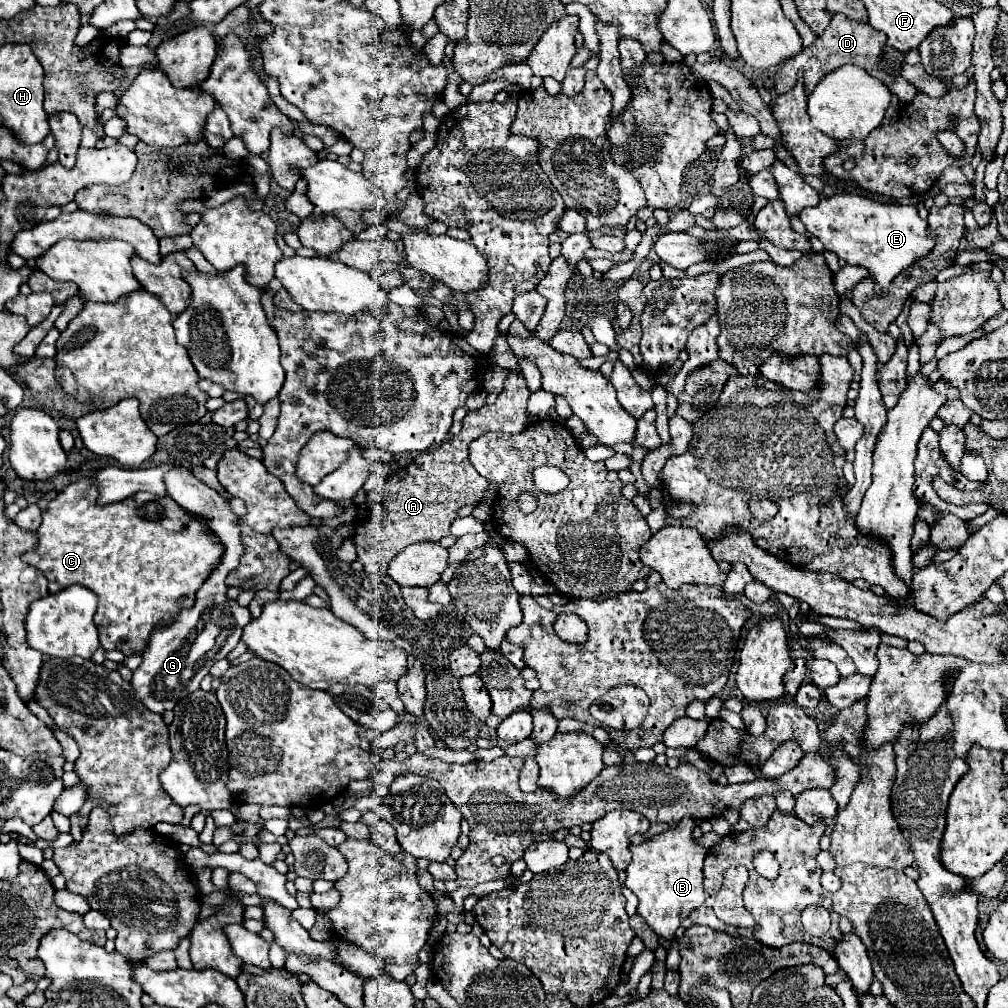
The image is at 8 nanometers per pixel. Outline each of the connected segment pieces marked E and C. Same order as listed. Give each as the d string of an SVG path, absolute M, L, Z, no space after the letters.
M835 194L823 198L817 206L805 208L799 218L829 252L835 252L849 266L867 268L877 296L885 296L891 280L901 270L911 268L925 258L937 242L937 232L931 230L927 220L919 216L917 206L881 204L857 194Z
M91 480L69 484L49 502L41 516L43 522L37 530L39 542L33 550L23 554L23 560L47 576L49 594L57 594L71 584L81 584L93 590L99 598L95 626L99 630L101 648L121 650L125 656L141 654L157 626L171 624L183 608L195 604L195 592L209 576L211 568L219 564L225 550L223 544L215 544L211 536L203 534L203 524L189 518L171 496L139 492L123 502L101 506L97 504L97 492L93 492Z

